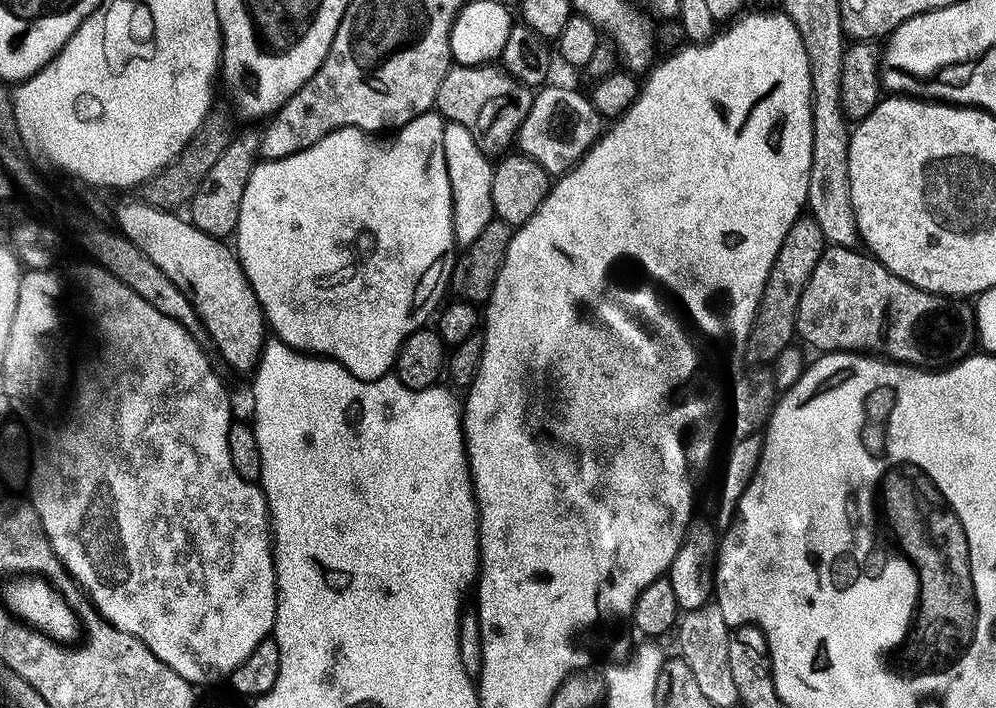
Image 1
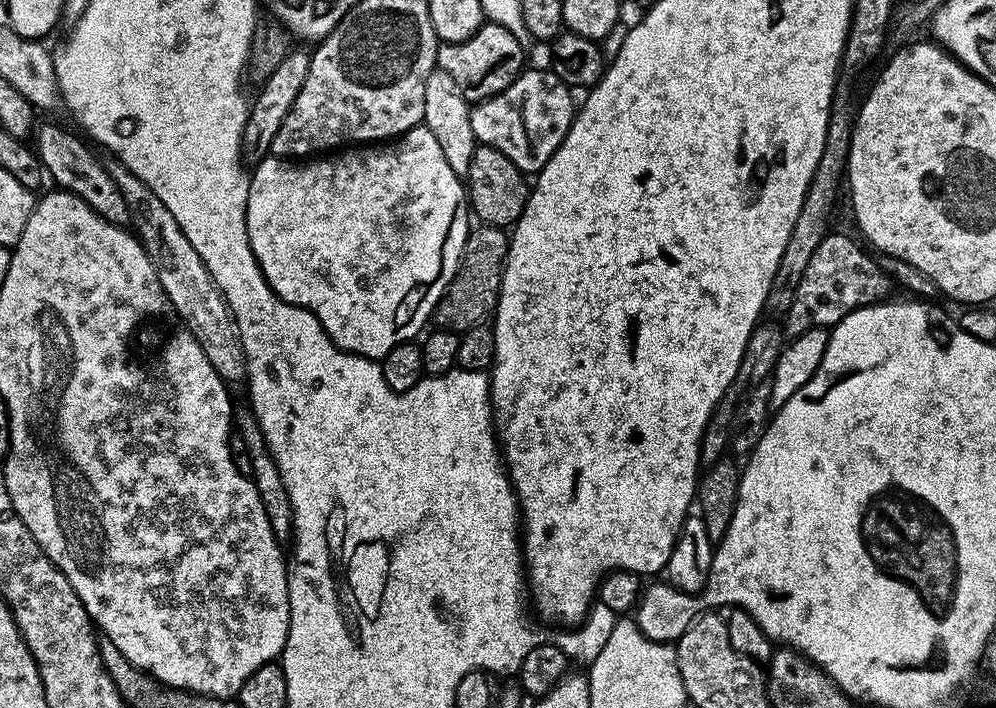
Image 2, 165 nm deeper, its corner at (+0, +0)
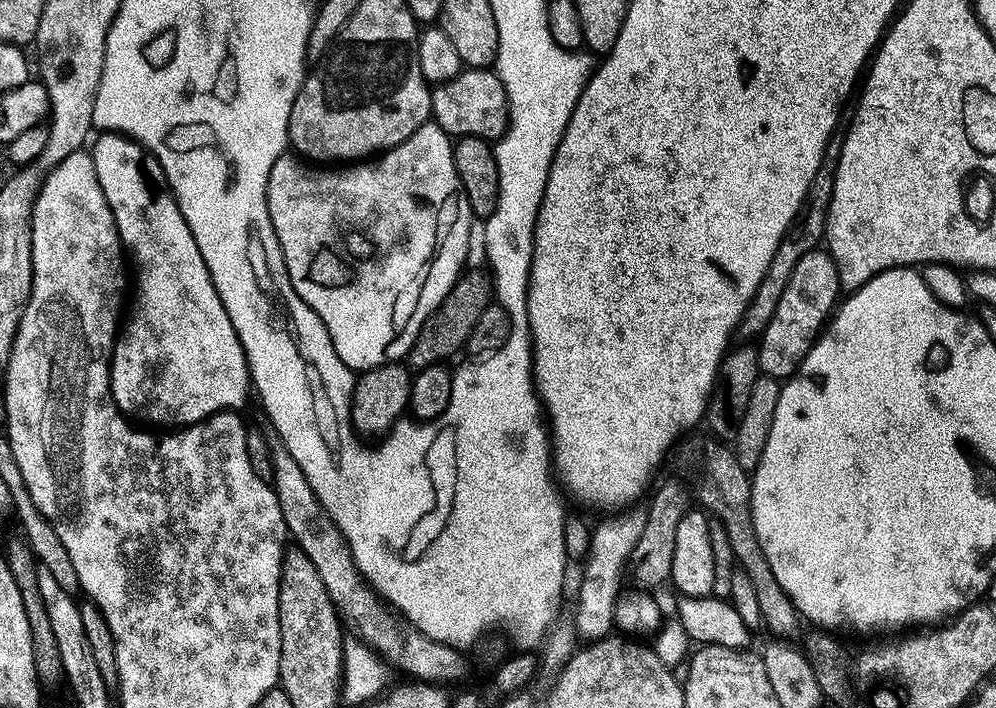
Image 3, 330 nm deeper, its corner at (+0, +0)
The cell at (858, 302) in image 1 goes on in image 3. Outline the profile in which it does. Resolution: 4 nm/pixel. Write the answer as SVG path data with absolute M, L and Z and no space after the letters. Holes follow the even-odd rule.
M817 250L806 254L806 258L801 258L798 266L794 266L794 274L790 274L790 282L786 282L786 290L782 290L774 318L770 318L758 337L760 370L763 375L773 376L775 380L783 382L799 372L804 355L821 335L837 303L836 296L840 295L838 270L827 251Z

